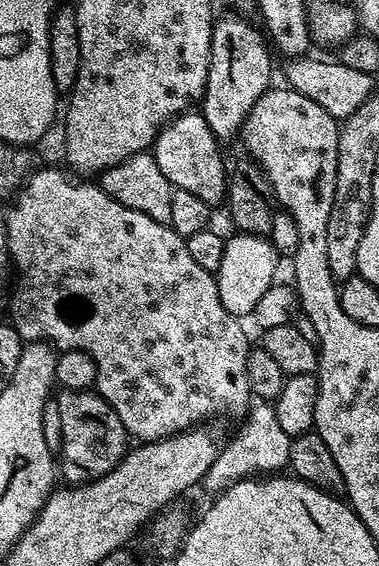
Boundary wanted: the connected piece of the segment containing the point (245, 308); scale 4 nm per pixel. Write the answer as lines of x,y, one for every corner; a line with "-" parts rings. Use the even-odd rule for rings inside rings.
235,232
232,235
232,238
228,237
225,241
225,256
221,256
221,268
215,274
215,283
221,304
225,304
225,312
229,312
234,318
243,320
246,319
246,314
247,317
254,315
261,296
265,296
265,292
269,292
269,288
276,285
275,273
279,270
281,256
275,250
270,237
242,232

